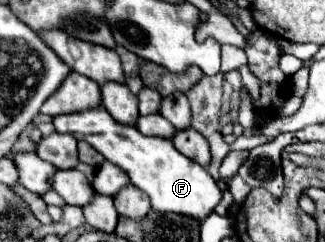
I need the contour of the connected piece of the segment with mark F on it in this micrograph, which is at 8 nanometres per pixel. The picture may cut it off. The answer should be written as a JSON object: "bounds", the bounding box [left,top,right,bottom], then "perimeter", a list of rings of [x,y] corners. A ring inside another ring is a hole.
{"bounds":[54,106,222,222],"perimeter":[[[102,106],[80,114],[60,114],[54,118],[54,126],[60,134],[72,134],[76,140],[86,140],[108,162],[120,166],[130,176],[130,182],[150,196],[152,210],[156,210],[158,214],[184,214],[188,218],[204,222],[222,200],[222,190],[208,174],[208,170],[184,158],[172,146],[172,140],[144,136],[132,126],[116,124]]]}

